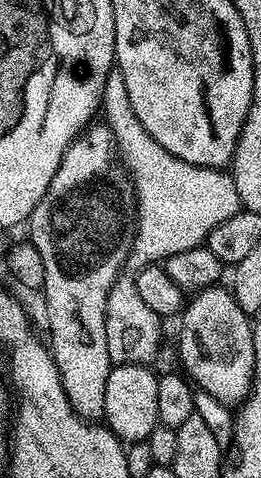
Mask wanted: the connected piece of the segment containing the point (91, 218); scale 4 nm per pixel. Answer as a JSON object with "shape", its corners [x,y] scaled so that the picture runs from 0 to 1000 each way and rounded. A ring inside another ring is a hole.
{"shape":[[[398,257],[345,259],[326,276],[310,278],[264,301],[257,316],[241,324],[241,333],[226,341],[226,358],[211,358],[211,374],[195,374],[195,391],[180,391],[165,416],[149,416],[134,441],[119,441],[103,477],[111,477],[111,487],[103,487],[107,502],[123,504],[165,542],[172,672],[188,678],[180,720],[188,736],[203,743],[203,757],[226,776],[226,793],[234,795],[241,818],[257,826],[284,864],[299,864],[307,872],[330,877],[398,874],[395,826],[410,826],[410,785],[429,776],[437,766],[418,741],[418,715],[410,713],[410,701],[418,699],[410,626],[418,623],[425,600],[441,594],[448,582],[467,577],[475,563],[464,561],[475,559],[479,546],[487,554],[487,548],[498,544],[510,525],[510,494],[525,487],[525,416],[510,402],[510,377],[494,372],[494,360],[479,356],[475,345],[464,341],[456,314],[433,289],[433,274],[414,262]]]}

